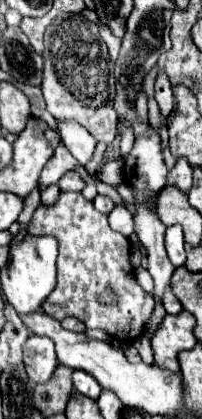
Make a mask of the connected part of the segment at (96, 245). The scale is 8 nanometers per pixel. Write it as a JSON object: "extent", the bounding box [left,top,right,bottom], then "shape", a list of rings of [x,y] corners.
{"extent":[28,193,154,345],"shape":[[[60,193],[54,205],[42,205],[34,211],[30,225],[28,225],[30,235],[52,235],[60,243],[60,255],[58,255],[58,283],[50,297],[42,303],[42,309],[52,315],[54,319],[62,321],[64,317],[76,317],[80,319],[88,329],[102,329],[106,331],[112,339],[118,339],[126,345],[134,343],[138,337],[144,333],[146,321],[152,317],[154,311],[154,297],[146,293],[136,277],[134,269],[128,261],[132,245],[128,237],[116,233],[108,225],[108,217],[100,211],[94,209],[92,201],[86,201],[82,193]]]}

